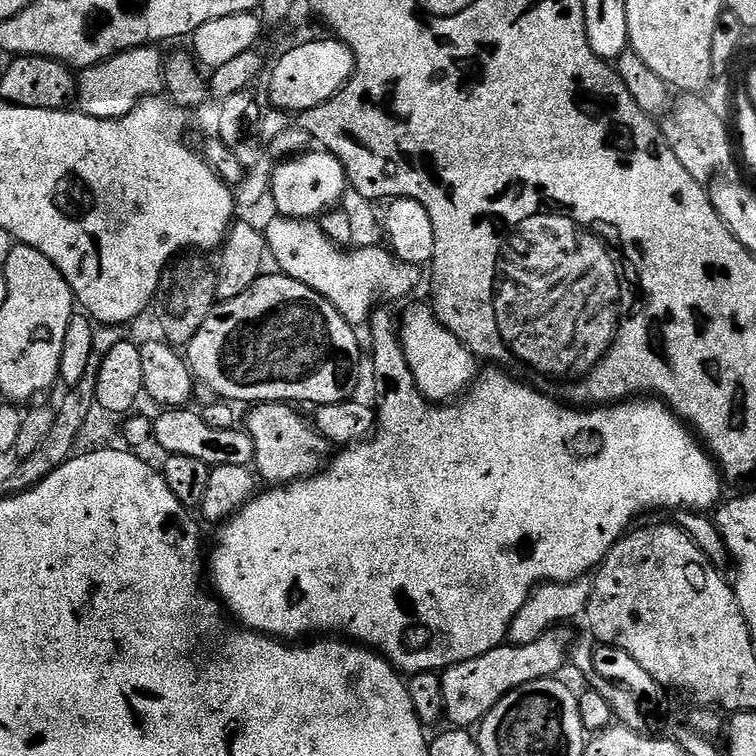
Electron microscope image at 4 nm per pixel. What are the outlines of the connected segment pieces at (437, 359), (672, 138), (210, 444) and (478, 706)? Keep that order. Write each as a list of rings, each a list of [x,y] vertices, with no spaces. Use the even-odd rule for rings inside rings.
[[[431,303],[412,304],[405,310],[400,320],[398,343],[404,351],[404,362],[410,368],[416,389],[431,403],[442,404],[457,399],[478,375],[476,357],[466,350],[462,342],[458,342],[458,338],[454,338],[454,334],[450,334],[450,330],[442,326],[432,311]]]
[[[684,94],[679,99],[677,104],[675,101],[670,110],[659,117],[660,133],[666,138],[670,150],[674,150],[678,162],[686,166],[686,171],[694,179],[701,182],[711,181],[715,172],[722,171],[731,162],[732,148],[734,152],[733,137],[732,140],[728,137],[728,128],[724,125],[719,110],[714,105],[707,104],[703,95]]]
[[[187,407],[169,408],[161,411],[152,421],[152,438],[155,447],[161,448],[161,453],[177,456],[178,454],[186,454],[186,458],[198,458],[198,462],[206,462],[212,468],[217,468],[225,464],[226,466],[249,466],[255,461],[254,444],[252,437],[247,431],[241,430],[239,427],[230,430],[218,430],[214,426],[206,426],[203,415],[199,411],[188,412]]]
[[[549,634],[539,636],[529,644],[505,643],[478,658],[444,669],[440,681],[447,723],[465,730],[479,725],[485,714],[503,696],[530,682],[553,679],[563,664],[566,664],[566,644],[564,648],[563,642],[555,634]]]

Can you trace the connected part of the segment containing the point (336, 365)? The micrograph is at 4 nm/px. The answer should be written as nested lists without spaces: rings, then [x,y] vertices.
[[[261,274],[250,286],[250,290],[238,294],[238,298],[219,301],[213,308],[212,312],[198,327],[198,332],[186,345],[186,359],[189,368],[192,369],[192,375],[197,381],[200,380],[213,392],[213,397],[221,400],[231,400],[239,402],[244,406],[255,406],[258,404],[290,404],[301,406],[300,404],[312,404],[319,406],[321,404],[333,404],[349,399],[353,395],[352,383],[356,380],[356,363],[360,360],[360,340],[356,337],[357,329],[348,324],[346,318],[334,308],[334,306],[322,296],[315,293],[309,286],[303,285],[302,282],[295,281],[294,278],[275,274],[267,276]]]

